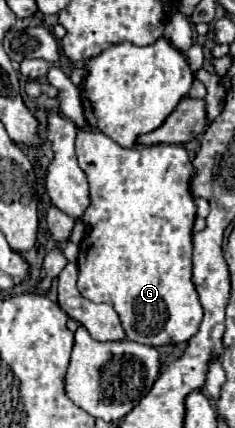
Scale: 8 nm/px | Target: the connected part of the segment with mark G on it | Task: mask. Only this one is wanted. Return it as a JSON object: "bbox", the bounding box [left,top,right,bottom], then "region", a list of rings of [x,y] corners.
{"bbox":[76,130,202,346],"region":[[[86,130],[86,132],[78,132],[76,138],[76,156],[78,156],[78,164],[80,168],[86,172],[88,182],[90,182],[90,196],[92,196],[92,204],[88,206],[88,210],[84,212],[82,220],[88,224],[88,236],[82,240],[80,244],[80,256],[78,256],[78,290],[84,298],[92,300],[92,302],[104,302],[110,304],[120,320],[122,320],[122,328],[126,332],[126,338],[138,344],[148,344],[148,346],[164,346],[164,344],[182,344],[188,342],[200,326],[202,320],[202,306],[198,300],[198,292],[196,286],[192,282],[192,228],[194,228],[194,220],[196,220],[196,204],[194,198],[190,194],[190,182],[192,176],[196,174],[188,152],[184,150],[184,146],[180,144],[156,144],[156,146],[132,146],[132,148],[122,148],[120,144],[116,144],[112,138],[108,138],[102,132],[96,130]]]}

